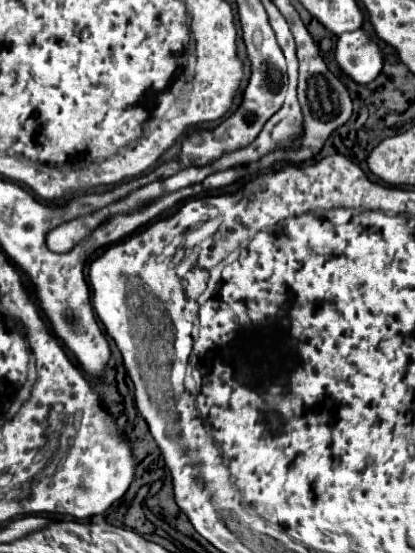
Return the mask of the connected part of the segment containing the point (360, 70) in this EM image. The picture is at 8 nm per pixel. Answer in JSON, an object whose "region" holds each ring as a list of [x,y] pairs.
{"region":[[[364,30],[342,34],[336,42],[334,60],[356,84],[372,82],[382,70],[382,50],[366,36]]]}

